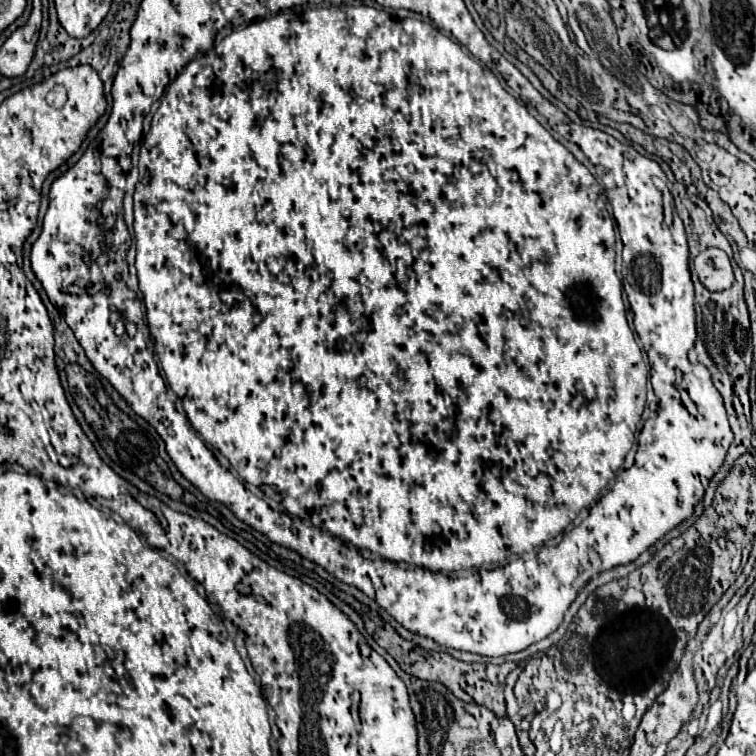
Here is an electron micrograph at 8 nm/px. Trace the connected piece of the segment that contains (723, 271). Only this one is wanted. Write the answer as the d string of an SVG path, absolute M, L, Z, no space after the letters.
M709 247L695 257L695 273L709 291L729 289L733 283L733 269L725 251Z

